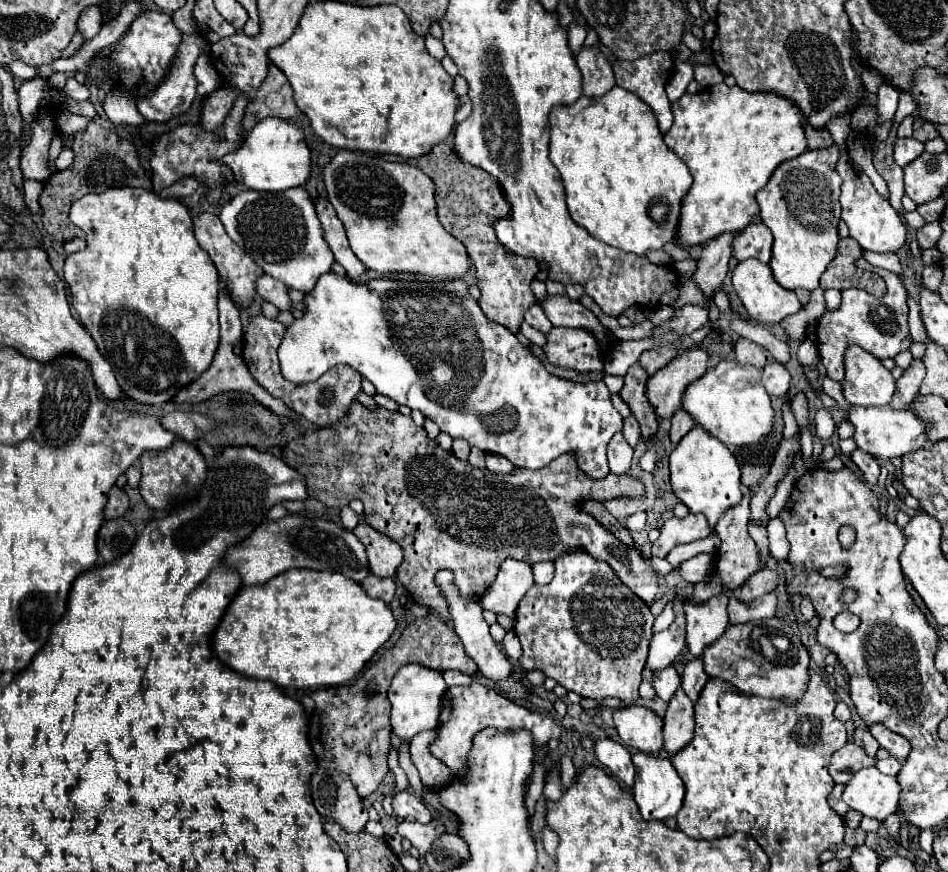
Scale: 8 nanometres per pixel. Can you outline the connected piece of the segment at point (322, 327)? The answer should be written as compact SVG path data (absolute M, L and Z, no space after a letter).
M334 273L322 275L304 299L306 315L288 327L278 347L284 379L308 383L336 363L346 363L370 379L378 393L394 399L398 405L420 409L440 431L462 437L482 451L504 455L516 467L542 469L566 451L574 451L582 471L592 479L602 479L610 473L606 447L612 435L622 431L622 417L612 407L610 391L602 381L576 383L548 373L508 327L490 321L482 313L462 279L446 283L414 281L402 285L402 289L396 295L396 279L374 279L362 285Z

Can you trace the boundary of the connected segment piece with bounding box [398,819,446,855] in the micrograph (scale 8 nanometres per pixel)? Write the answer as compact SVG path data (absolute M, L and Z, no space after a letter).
M434 819L430 823L424 823L424 825L418 823L418 821L414 821L414 823L400 821L400 825L398 825L398 833L404 839L408 839L420 851L420 855L424 855L430 849L432 841L438 835L442 835L444 831L446 831L446 825L442 821L438 821L438 819Z

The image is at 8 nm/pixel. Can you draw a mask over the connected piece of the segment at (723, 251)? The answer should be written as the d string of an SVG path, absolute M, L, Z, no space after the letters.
M740 231L718 235L718 239L710 239L710 243L706 243L706 247L702 249L698 271L692 279L702 287L706 297L714 295L728 273L728 261L732 257L730 243L734 241L734 235L740 235Z

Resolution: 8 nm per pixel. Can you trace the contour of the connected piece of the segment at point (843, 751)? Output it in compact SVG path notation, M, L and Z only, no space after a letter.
M846 743L844 747L840 747L834 755L832 755L832 763L830 763L830 775L834 779L834 783L848 783L850 777L864 769L874 765L876 759L866 755L866 751L862 751L862 747L854 745L854 743Z

